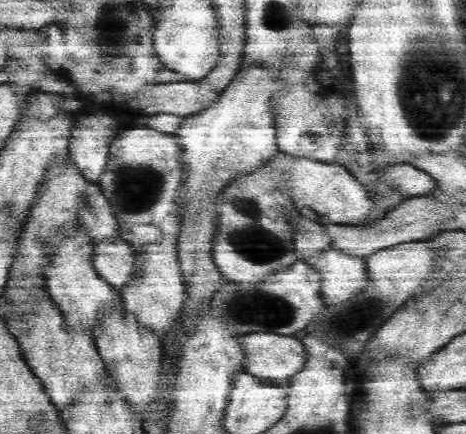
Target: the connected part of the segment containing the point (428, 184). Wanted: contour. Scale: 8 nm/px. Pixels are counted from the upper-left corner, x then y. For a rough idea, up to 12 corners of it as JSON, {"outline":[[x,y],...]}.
{"outline":[[409,163],[385,168],[381,181],[392,189],[429,195],[433,176]]}

